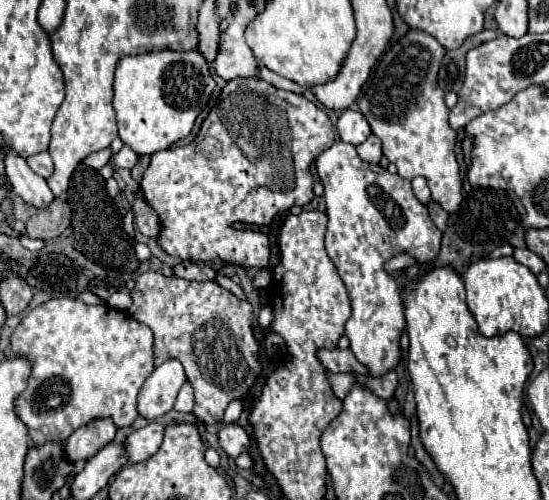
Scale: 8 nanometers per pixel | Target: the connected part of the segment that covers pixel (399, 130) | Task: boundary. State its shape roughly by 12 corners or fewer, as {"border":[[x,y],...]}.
{"border":[[411,29],[359,109],[399,175],[463,201],[437,71],[445,47]]}

